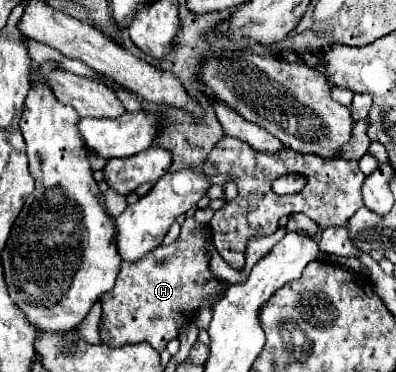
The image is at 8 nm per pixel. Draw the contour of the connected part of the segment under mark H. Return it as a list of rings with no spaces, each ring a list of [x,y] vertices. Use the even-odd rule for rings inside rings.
[[[186,218],[174,244],[154,248],[148,252],[148,256],[144,256],[144,260],[136,260],[136,264],[122,262],[122,270],[114,288],[100,298],[100,336],[104,342],[112,346],[146,342],[156,352],[162,352],[172,338],[178,338],[180,328],[194,320],[196,312],[208,298],[214,302],[222,298],[222,292],[228,288],[228,284],[216,280],[210,272],[210,232],[212,230],[206,224],[200,224],[194,218]]]

